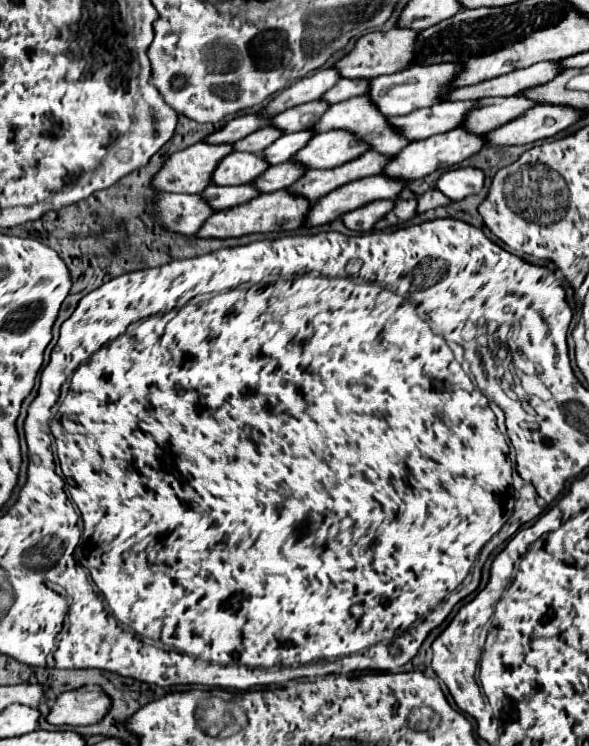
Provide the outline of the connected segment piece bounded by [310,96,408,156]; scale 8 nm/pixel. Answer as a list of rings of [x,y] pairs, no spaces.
[[[356,96],[338,104],[332,104],[328,108],[326,114],[322,114],[320,122],[316,122],[316,126],[310,128],[314,134],[322,134],[322,132],[330,132],[330,130],[348,130],[350,134],[354,134],[358,140],[366,142],[370,150],[384,154],[384,156],[394,156],[396,152],[400,152],[408,140],[400,138],[400,134],[386,122],[386,116],[382,116],[378,112],[378,108],[368,100],[368,96]]]

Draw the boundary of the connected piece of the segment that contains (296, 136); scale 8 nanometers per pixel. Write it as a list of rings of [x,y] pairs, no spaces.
[[[302,130],[302,132],[294,132],[294,134],[284,134],[280,140],[272,142],[272,146],[268,146],[268,150],[262,152],[262,156],[264,156],[264,160],[270,166],[288,162],[310,138],[312,138],[310,130]]]

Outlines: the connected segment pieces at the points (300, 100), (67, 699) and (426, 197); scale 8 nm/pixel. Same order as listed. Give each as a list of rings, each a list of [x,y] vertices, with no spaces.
[[[334,68],[314,72],[314,74],[298,80],[298,82],[294,82],[290,88],[282,90],[280,94],[276,94],[266,106],[262,106],[262,110],[268,110],[268,114],[276,116],[276,114],[280,114],[292,106],[318,100],[338,80],[340,80],[340,74]]]
[[[82,686],[80,690],[72,690],[72,692],[64,692],[56,698],[50,714],[46,716],[48,724],[52,726],[88,726],[88,724],[96,724],[104,718],[104,714],[110,708],[110,698],[98,688],[98,686]]]
[[[428,190],[424,194],[418,196],[418,212],[426,212],[426,210],[432,210],[432,208],[438,208],[438,206],[446,206],[450,204],[448,198],[444,198],[444,194],[440,194],[438,190]]]

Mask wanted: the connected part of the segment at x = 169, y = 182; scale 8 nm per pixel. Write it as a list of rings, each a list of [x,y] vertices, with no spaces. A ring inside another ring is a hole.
[[[204,142],[180,150],[172,154],[156,178],[152,178],[152,190],[200,194],[210,184],[214,168],[228,152],[232,152],[230,144],[212,146]]]

